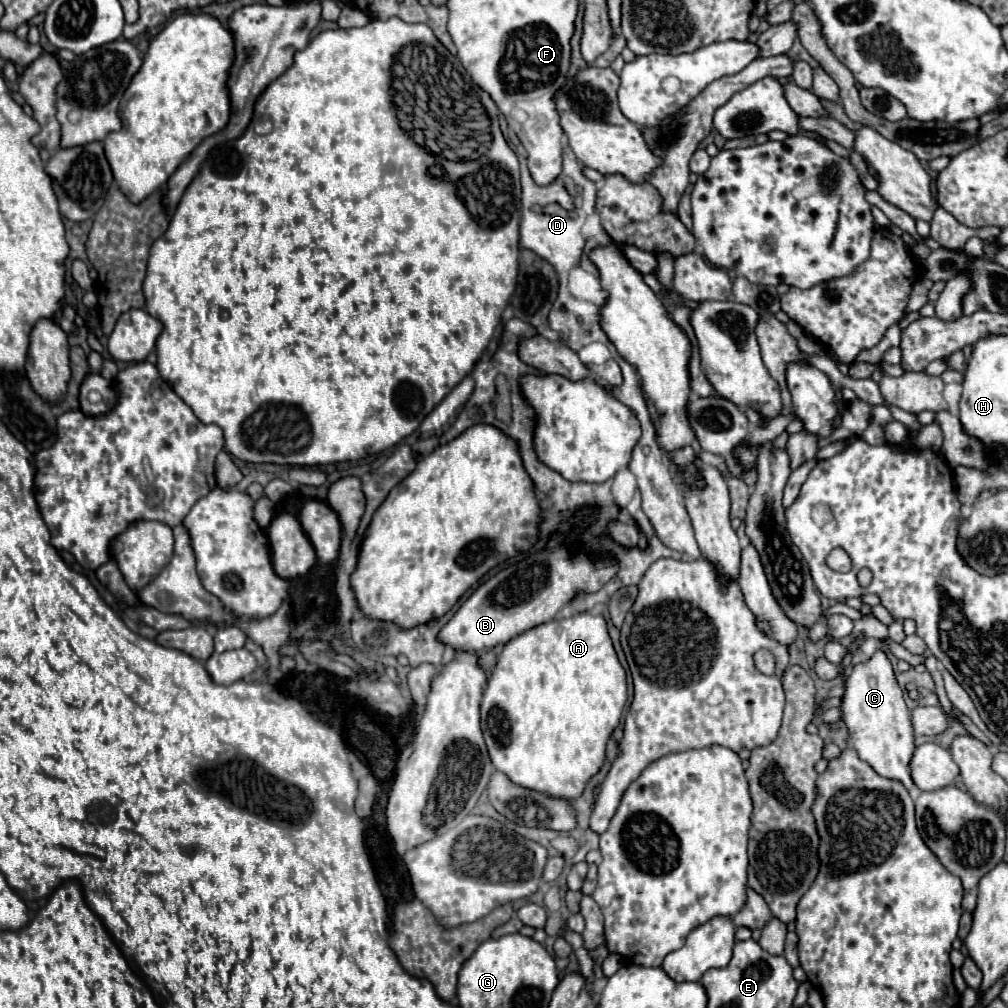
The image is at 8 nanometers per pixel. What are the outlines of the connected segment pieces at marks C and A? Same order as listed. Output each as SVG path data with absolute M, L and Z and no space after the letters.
M880 651L866 663L854 667L844 689L844 723L848 727L848 743L878 775L900 781L906 789L914 789L910 777L910 757L914 755L914 731L910 725L910 711L904 703L902 689L894 679L892 665Z
M584 611L584 613L576 613L576 615L568 617L568 619L554 619L554 621L542 623L538 627L532 627L526 633L520 633L518 637L504 643L504 647L502 647L502 651L498 655L498 663L492 669L492 675L490 675L488 685L484 689L484 697L482 697L482 705L480 705L482 733L484 733L484 739L486 739L486 745L488 745L492 765L498 771L502 771L504 775L508 775L516 785L536 789L536 791L542 791L542 793L550 793L554 797L576 799L582 793L586 781L594 773L598 773L598 769L602 767L608 737L612 735L612 731L620 723L626 699L628 699L628 695L626 695L626 673L624 673L624 669L622 669L622 665L620 665L620 661L616 657L616 651L612 647L612 639L608 635L606 619L602 615L592 615L592 613Z

